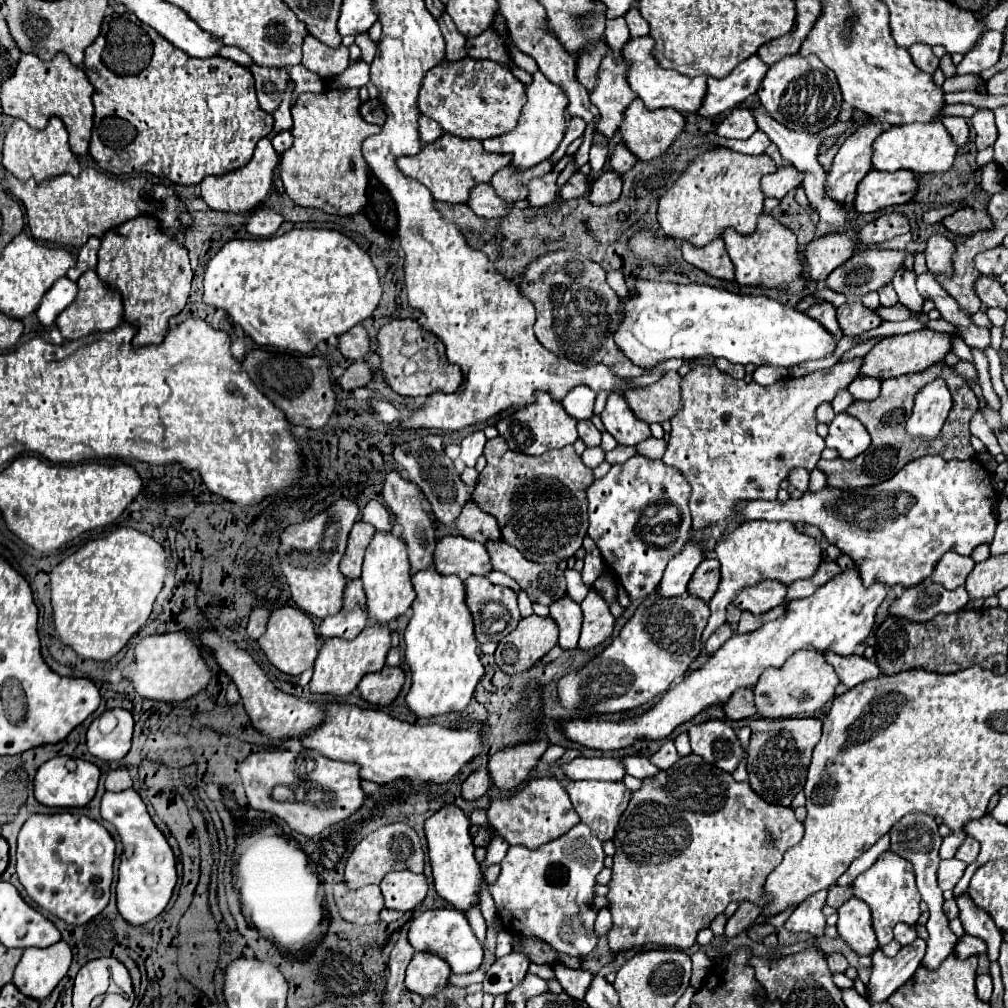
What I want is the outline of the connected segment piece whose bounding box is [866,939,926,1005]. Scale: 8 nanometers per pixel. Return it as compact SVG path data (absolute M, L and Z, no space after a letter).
M916 939L912 945L902 947L896 957L886 957L880 949L872 955L872 977L866 985L866 997L870 1005L886 1001L914 975L920 961L924 959L924 949L926 941Z

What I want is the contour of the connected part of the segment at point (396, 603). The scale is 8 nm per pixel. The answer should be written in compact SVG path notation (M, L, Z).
M376 531L366 555L364 555L364 569L362 569L362 583L368 599L368 615L376 623L386 623L394 617L406 613L412 605L416 593L412 587L412 573L408 563L408 551L402 537L394 535L392 531Z

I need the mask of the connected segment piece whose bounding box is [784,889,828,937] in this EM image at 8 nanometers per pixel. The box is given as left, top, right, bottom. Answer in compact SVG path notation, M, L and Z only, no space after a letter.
M828 889L814 893L812 897L808 897L808 901L802 901L794 909L794 913L788 917L784 927L794 933L806 931L816 937L822 935L824 925L826 925L826 917L822 915L822 907L826 905L826 897L828 897Z

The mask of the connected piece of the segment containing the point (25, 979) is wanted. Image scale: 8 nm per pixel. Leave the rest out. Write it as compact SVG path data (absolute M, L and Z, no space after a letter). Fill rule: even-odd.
M58 941L46 949L24 949L14 971L14 985L32 999L44 999L66 975L72 951L66 941Z

